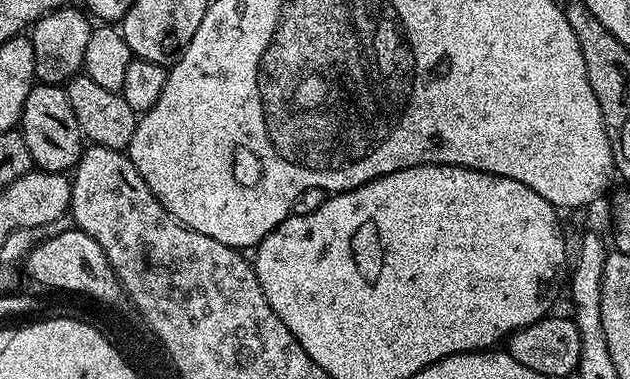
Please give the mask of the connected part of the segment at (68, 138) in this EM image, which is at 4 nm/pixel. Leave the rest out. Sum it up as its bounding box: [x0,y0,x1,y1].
[19,84,85,174]

